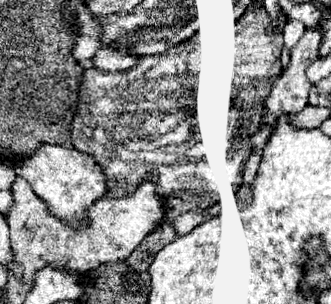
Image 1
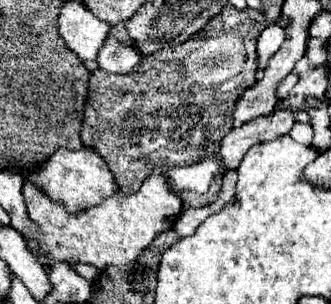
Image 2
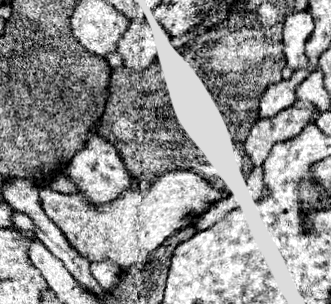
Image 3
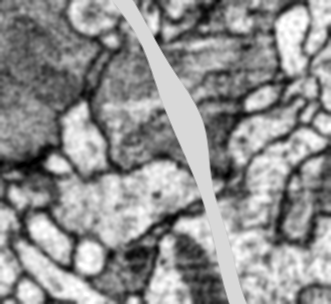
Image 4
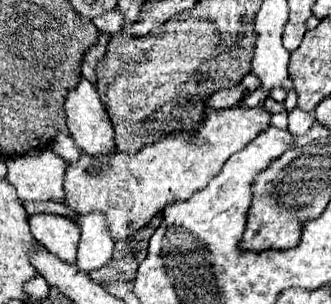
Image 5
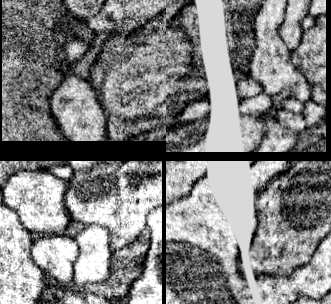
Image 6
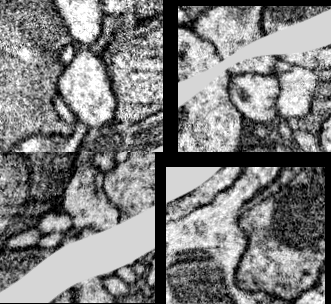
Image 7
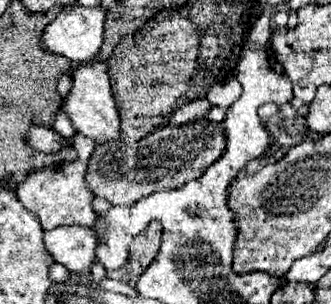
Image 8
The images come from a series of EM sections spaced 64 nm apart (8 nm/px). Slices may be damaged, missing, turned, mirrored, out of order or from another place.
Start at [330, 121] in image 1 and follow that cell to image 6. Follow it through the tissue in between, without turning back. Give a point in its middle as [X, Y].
[314, 114]

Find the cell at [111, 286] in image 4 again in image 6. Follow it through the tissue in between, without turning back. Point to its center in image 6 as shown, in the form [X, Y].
[126, 263]

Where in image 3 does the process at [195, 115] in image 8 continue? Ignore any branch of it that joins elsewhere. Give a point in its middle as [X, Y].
[276, 98]

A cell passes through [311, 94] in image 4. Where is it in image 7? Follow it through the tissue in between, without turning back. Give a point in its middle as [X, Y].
[47, 242]

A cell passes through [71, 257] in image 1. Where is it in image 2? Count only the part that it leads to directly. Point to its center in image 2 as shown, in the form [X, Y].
[115, 234]

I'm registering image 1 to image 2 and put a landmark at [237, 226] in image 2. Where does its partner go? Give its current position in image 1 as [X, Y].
[253, 219]

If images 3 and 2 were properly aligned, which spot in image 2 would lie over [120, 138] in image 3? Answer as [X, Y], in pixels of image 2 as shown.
[103, 134]

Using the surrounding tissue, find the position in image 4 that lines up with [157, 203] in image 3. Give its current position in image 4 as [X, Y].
[138, 196]

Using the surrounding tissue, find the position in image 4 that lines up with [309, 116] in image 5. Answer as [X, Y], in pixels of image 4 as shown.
[330, 114]

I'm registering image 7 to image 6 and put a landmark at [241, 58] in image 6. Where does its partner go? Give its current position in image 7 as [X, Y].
[59, 191]

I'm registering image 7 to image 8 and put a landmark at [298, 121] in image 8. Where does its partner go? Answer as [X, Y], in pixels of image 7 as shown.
[134, 282]

